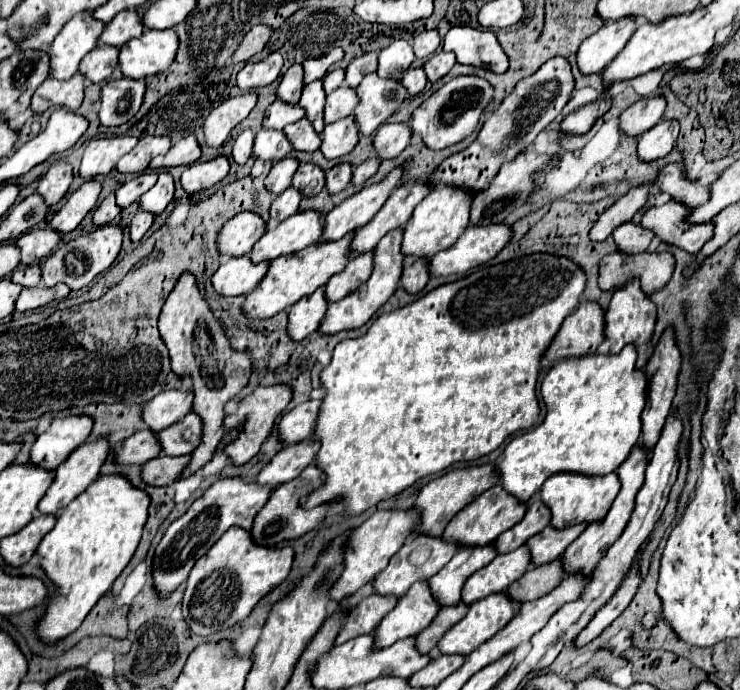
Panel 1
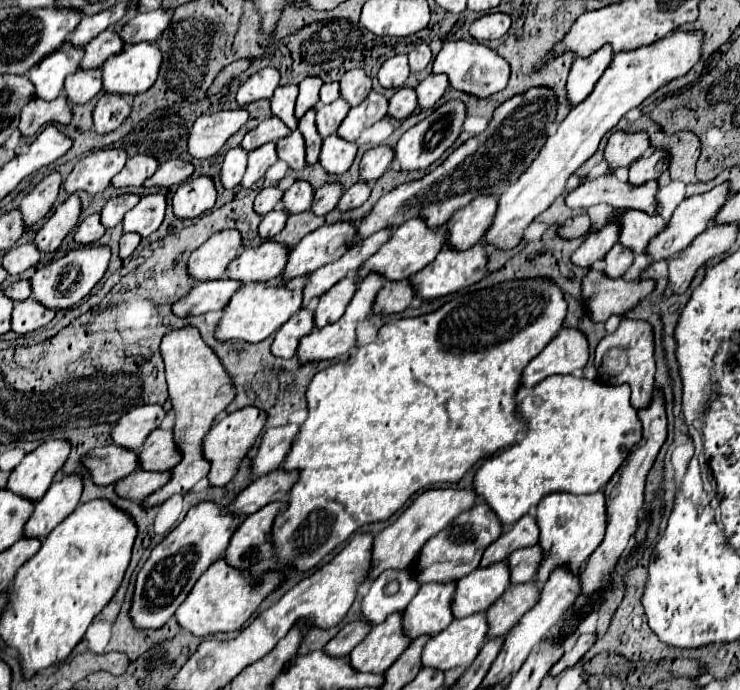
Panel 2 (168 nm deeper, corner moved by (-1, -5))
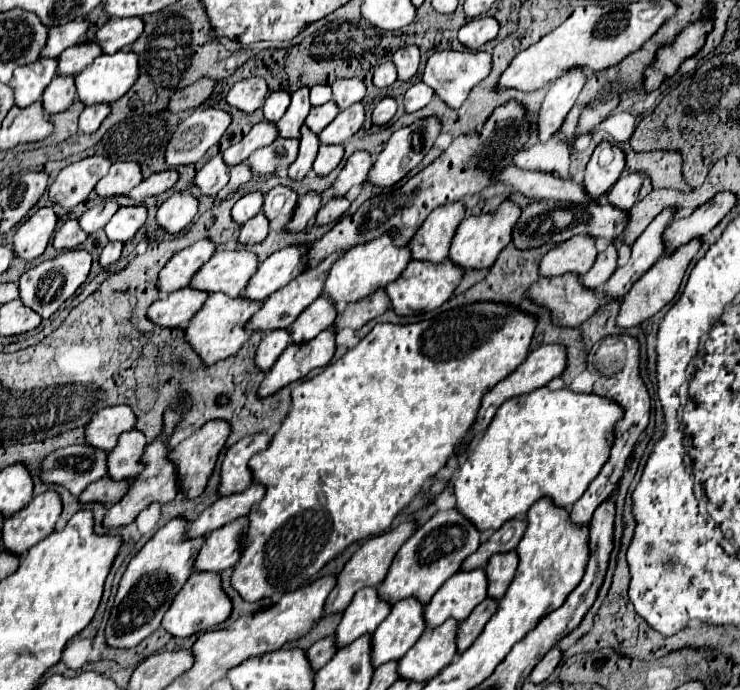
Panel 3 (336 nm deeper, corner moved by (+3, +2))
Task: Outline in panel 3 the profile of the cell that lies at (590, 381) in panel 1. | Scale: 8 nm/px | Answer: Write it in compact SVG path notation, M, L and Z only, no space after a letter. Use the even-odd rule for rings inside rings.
M544 386L530 394L510 398L498 408L486 434L468 454L468 460L454 478L456 510L480 532L488 532L498 530L508 520L524 518L528 508L540 498L550 498L554 506L570 508L582 498L590 482L602 470L602 464L606 464L614 442L614 426L622 418L622 412L624 410L612 400L596 394L576 394L568 388L548 390ZM518 402L524 402L524 408L518 408Z

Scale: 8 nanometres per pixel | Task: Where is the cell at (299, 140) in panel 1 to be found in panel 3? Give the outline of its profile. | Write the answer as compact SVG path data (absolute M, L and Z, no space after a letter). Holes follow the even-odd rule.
M274 140L270 146L256 150L248 158L248 166L254 176L272 176L278 170L286 170L298 156L298 140Z

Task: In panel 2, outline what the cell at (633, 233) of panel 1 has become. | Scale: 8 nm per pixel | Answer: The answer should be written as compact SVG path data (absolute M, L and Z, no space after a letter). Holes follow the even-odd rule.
M616 243L616 245L606 253L604 261L606 261L604 273L606 273L608 277L616 279L616 277L622 277L622 275L628 271L628 267L632 265L632 261L634 261L634 251L626 251L626 247L622 247L620 243Z

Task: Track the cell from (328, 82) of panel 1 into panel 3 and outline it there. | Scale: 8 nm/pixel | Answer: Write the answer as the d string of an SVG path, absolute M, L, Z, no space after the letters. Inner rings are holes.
M312 86L310 88L310 104L312 106L320 106L332 100L332 90L330 86Z

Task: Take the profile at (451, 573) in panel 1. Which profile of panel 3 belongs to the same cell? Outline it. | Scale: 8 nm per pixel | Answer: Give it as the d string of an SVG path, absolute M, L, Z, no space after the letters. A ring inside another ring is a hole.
M414 598L394 604L390 616L370 636L372 668L376 670L380 664L402 658L424 630L424 604Z

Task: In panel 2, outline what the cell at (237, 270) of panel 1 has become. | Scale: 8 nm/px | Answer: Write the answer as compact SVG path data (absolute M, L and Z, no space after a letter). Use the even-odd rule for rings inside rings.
M214 279L214 281L202 281L198 283L186 297L174 303L174 313L178 317L184 315L200 315L208 311L218 311L230 303L230 295L242 287L234 279Z

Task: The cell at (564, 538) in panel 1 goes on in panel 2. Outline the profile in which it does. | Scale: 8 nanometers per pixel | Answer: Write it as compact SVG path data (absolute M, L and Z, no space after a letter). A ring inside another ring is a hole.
M526 547L518 549L508 557L510 573L512 573L512 583L528 583L536 579L538 567L542 559L542 547Z

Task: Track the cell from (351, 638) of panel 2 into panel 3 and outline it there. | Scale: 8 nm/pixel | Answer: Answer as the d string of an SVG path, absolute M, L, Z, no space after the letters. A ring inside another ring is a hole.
M334 636L330 638L322 638L318 640L316 644L312 644L308 650L306 650L306 656L310 660L310 666L314 672L318 672L332 656L336 654L336 648L334 648Z

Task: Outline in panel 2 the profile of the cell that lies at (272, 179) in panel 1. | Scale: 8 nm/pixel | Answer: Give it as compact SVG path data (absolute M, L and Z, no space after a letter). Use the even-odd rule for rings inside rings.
M264 187L258 195L256 195L256 201L254 201L254 209L260 213L260 215L266 215L268 211L276 209L282 201L282 189L280 187Z

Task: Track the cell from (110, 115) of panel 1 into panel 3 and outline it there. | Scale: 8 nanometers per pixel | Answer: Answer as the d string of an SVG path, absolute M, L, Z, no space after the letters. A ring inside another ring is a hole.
M96 104L96 106L84 108L84 112L80 114L80 120L78 120L78 130L84 134L96 132L100 128L102 120L108 116L108 112L110 112L110 106L106 106L106 104Z

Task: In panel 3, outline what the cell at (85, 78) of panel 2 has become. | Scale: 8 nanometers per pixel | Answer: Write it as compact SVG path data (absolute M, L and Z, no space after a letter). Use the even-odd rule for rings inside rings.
M56 76L42 94L42 108L48 114L64 112L74 102L74 78L72 76Z

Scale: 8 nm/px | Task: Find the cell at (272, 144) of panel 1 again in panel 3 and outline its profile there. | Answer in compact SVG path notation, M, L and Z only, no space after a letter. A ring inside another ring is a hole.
M238 164L238 166L232 166L230 168L230 180L228 180L228 184L218 192L218 200L224 200L228 194L232 194L232 192L236 192L242 184L246 184L248 180L252 178L252 170L246 166L246 164Z

